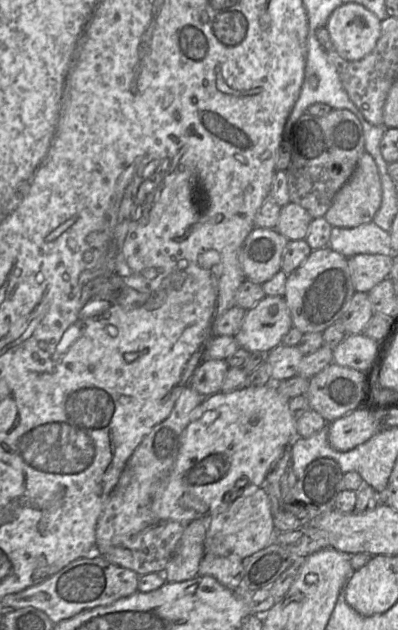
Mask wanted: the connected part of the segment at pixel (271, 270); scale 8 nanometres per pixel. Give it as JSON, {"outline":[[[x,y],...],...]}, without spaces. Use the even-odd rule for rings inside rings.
{"outline":[[[254,227],[239,251],[245,279],[260,285],[270,280],[281,270],[282,255],[288,242],[275,228]]]}

